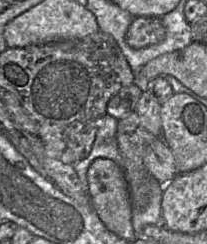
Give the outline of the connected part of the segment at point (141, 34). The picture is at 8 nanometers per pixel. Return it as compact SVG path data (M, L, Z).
M137 16L126 31L125 41L133 49L142 49L163 41L165 35L161 17Z

